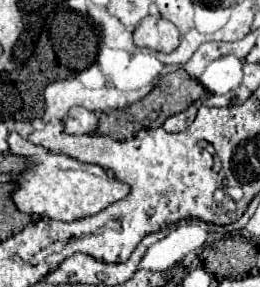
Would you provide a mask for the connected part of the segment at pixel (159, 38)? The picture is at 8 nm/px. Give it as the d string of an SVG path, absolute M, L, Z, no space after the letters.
M147 16L135 28L133 40L135 40L135 46L139 48L149 48L157 52L173 52L179 46L181 34L173 22L161 16L159 18Z

